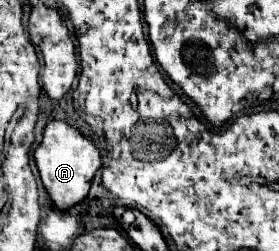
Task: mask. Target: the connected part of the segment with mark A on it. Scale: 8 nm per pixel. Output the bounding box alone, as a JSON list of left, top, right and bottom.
[34,120,102,210]

